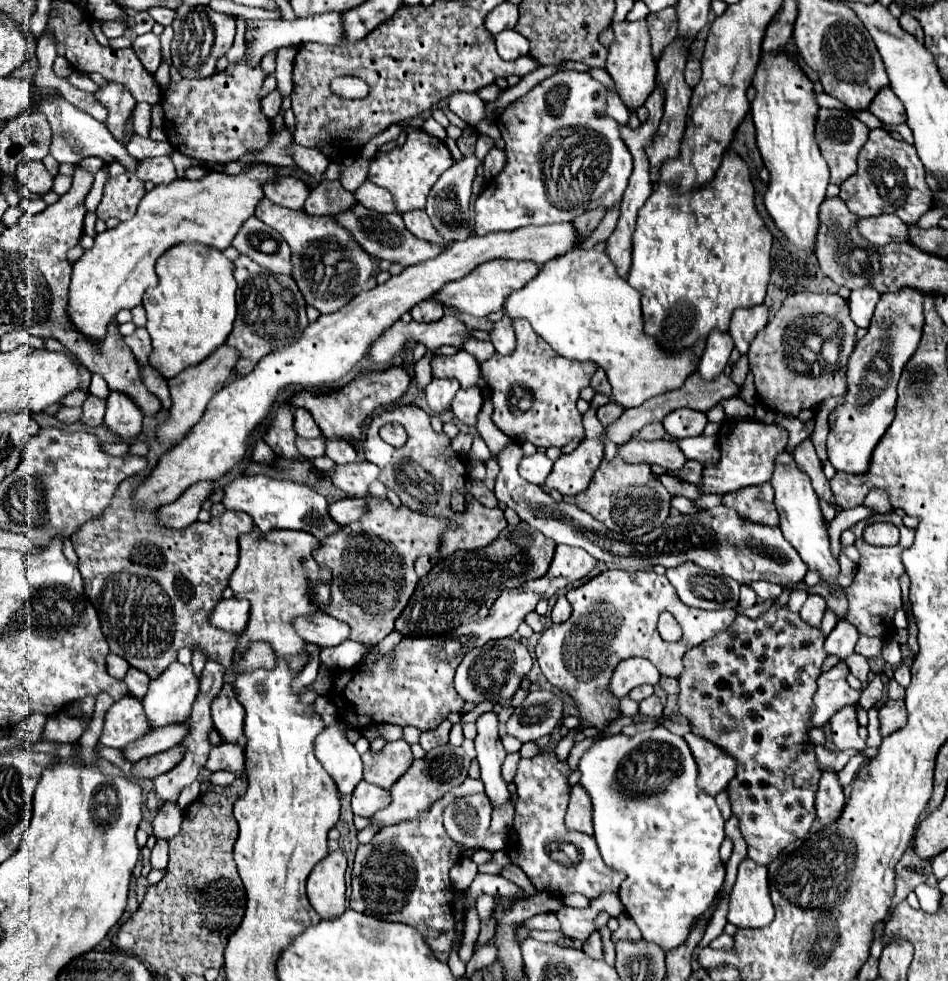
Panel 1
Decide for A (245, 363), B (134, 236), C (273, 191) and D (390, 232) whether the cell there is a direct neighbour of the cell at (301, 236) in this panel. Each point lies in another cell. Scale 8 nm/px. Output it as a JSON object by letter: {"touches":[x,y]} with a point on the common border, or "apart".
{"A":{"touches":[298,288]},"B":{"touches":[257,204]},"C":{"touches":[282,205]},"D":{"touches":[354,239]}}

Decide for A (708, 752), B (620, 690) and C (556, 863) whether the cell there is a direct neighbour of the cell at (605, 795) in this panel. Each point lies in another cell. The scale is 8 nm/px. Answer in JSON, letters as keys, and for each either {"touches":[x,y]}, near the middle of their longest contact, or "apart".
{"A":{"touches":[697,769]},"B":"apart","C":{"touches":[607,865]}}

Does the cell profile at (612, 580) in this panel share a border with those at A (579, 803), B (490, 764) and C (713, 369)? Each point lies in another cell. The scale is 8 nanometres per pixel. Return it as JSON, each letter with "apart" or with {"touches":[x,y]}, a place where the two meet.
{"A":"apart","B":"apart","C":"apart"}

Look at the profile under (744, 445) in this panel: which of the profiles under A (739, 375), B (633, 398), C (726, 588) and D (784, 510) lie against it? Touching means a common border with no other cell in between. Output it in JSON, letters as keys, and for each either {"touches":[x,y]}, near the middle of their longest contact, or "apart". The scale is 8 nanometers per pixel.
{"A":"apart","B":"apart","C":"apart","D":{"touches":[773,463]}}

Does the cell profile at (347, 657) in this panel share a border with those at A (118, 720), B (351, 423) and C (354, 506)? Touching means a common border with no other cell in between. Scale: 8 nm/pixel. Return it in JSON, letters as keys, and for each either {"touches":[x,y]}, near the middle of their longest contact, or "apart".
{"A":"apart","B":"apart","C":"apart"}

